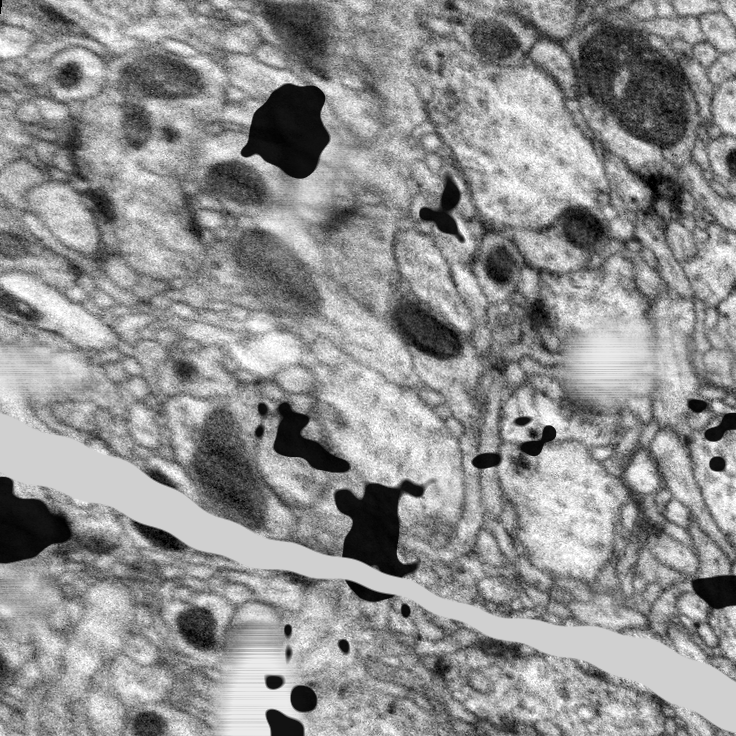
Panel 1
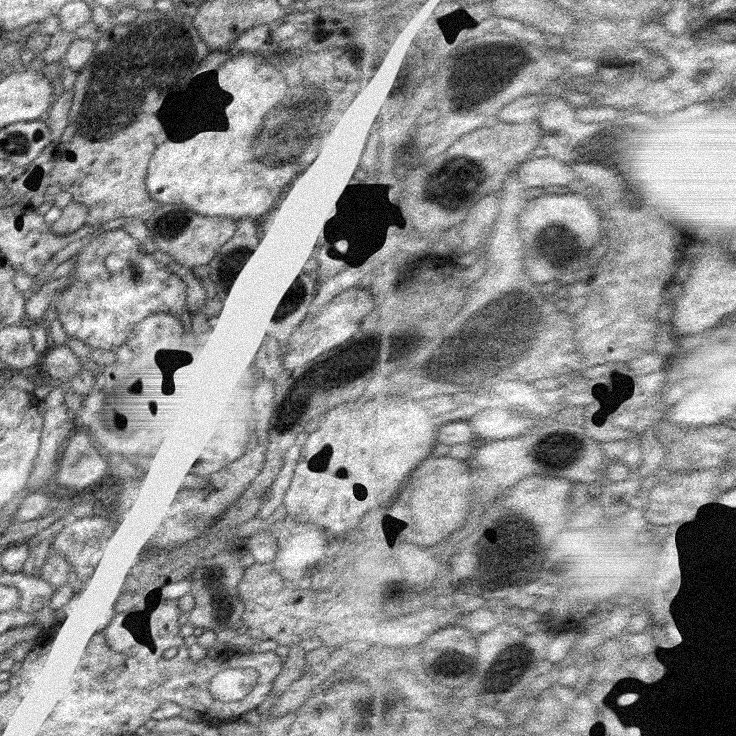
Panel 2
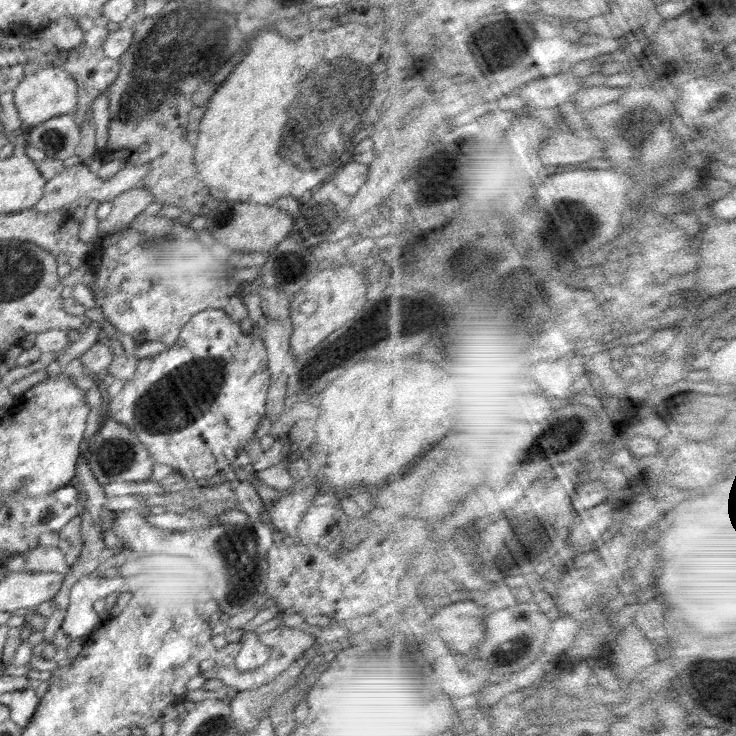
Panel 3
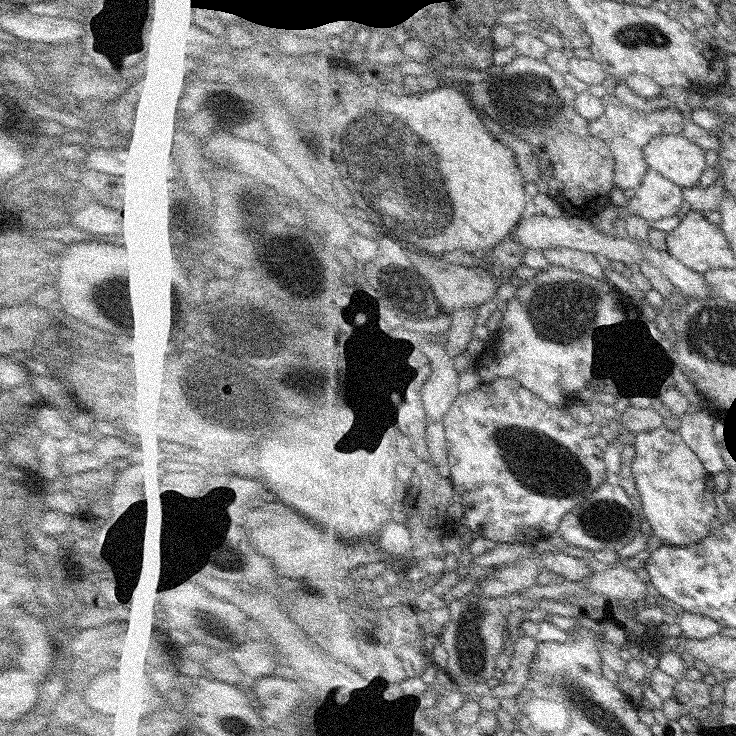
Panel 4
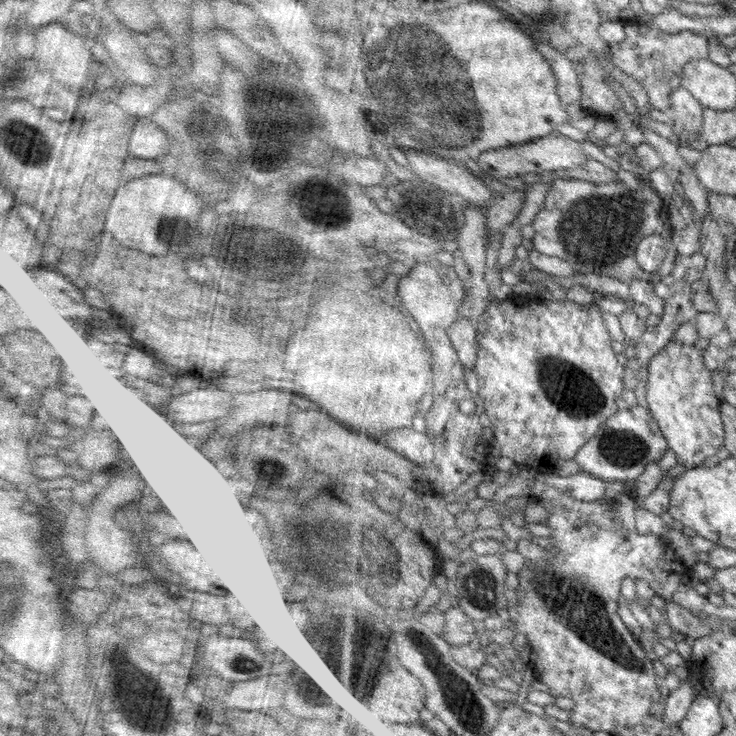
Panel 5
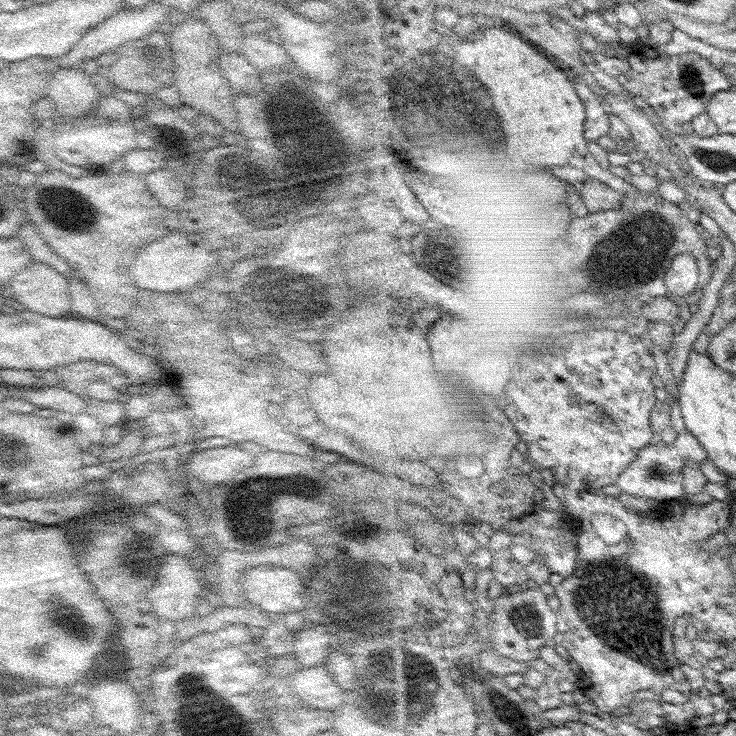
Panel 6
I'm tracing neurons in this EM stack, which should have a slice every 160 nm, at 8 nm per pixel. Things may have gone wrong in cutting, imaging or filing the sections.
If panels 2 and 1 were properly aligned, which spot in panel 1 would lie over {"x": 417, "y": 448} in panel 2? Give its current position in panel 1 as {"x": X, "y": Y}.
{"x": 327, "y": 408}

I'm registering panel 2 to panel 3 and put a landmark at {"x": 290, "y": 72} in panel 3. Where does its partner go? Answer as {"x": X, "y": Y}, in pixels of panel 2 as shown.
{"x": 254, "y": 78}

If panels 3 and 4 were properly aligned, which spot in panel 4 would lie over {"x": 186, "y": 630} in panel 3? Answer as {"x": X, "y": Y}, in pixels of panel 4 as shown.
{"x": 537, "y": 695}

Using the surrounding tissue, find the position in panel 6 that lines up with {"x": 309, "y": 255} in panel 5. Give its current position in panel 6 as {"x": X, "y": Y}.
{"x": 343, "y": 296}

